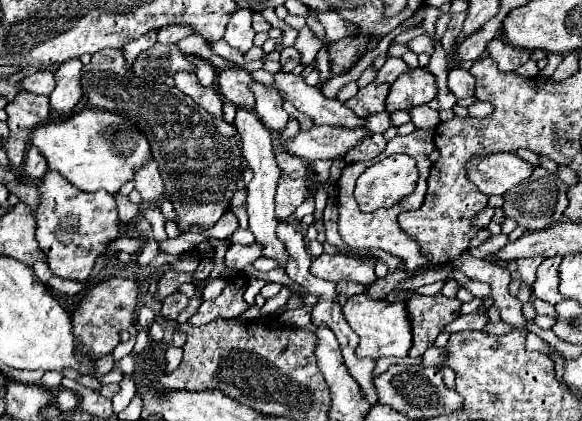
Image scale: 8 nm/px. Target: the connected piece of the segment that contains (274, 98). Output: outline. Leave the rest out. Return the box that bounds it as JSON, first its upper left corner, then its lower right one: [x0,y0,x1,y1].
[249,80,289,132]

